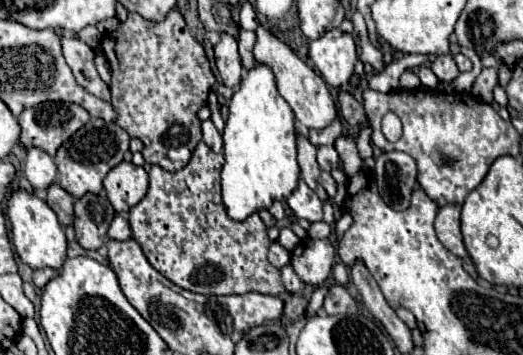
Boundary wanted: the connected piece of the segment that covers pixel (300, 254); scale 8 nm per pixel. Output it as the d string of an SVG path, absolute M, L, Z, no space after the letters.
M303 238L291 256L291 266L297 272L297 276L311 286L321 286L335 264L335 248L333 244L325 240L311 240Z

